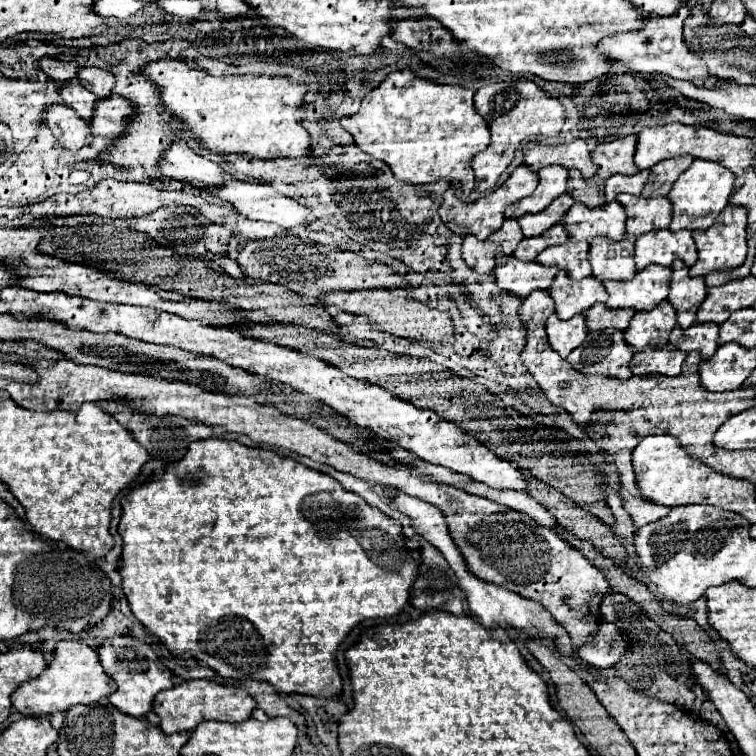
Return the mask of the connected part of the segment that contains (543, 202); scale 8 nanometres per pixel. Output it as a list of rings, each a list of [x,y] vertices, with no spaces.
[[[554,164],[550,168],[542,168],[538,176],[540,176],[540,182],[534,194],[526,196],[526,200],[518,200],[518,204],[510,204],[510,208],[506,208],[506,218],[520,218],[522,214],[528,214],[528,212],[540,212],[554,198],[566,192],[566,180],[568,180],[566,168],[558,168]]]

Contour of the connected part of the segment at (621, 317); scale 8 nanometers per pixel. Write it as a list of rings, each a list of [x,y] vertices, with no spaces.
[[[594,304],[594,308],[586,310],[586,322],[588,330],[600,330],[600,328],[618,328],[626,330],[634,312],[626,312],[626,308],[606,308],[604,304]]]

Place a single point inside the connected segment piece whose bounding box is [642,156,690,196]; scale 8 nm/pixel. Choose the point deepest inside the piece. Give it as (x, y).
(662, 176)

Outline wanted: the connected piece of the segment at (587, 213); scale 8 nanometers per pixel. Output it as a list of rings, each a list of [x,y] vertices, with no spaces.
[[[616,200],[602,208],[586,208],[576,202],[568,210],[564,222],[574,240],[590,240],[594,236],[622,240],[626,234],[626,212],[622,212],[622,206],[618,206]]]

